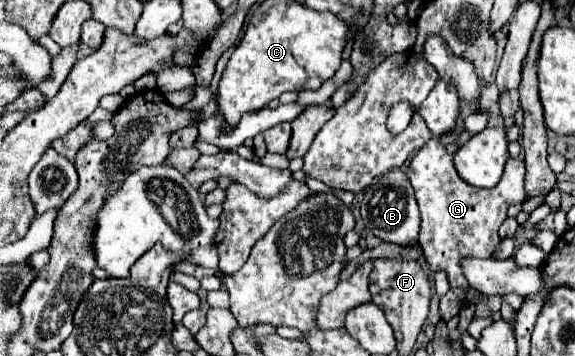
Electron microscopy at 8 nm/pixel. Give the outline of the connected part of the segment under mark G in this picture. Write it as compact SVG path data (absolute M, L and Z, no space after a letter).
M430 139L410 161L408 179L420 207L420 233L418 245L424 249L426 263L432 271L444 269L448 271L450 287L468 289L468 301L486 303L486 295L474 291L464 283L464 275L460 271L462 257L486 257L490 259L492 251L498 247L498 227L506 219L506 211L514 203L522 203L524 199L524 163L520 159L510 159L504 171L504 179L494 189L476 189L460 179L454 169L452 153L438 139Z

